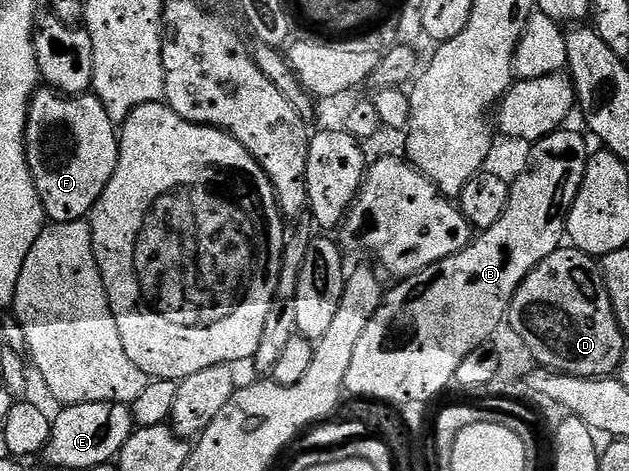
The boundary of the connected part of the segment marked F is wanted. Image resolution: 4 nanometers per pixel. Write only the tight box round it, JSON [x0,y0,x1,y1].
[25,88,120,222]

